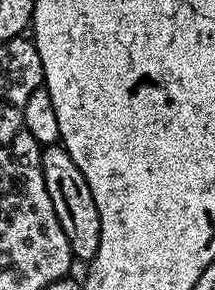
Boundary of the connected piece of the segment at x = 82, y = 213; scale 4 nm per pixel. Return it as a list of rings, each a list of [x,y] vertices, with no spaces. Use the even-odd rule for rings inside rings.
[[[62,144],[44,145],[41,150],[41,168],[45,176],[45,188],[49,188],[49,200],[53,200],[53,212],[57,212],[57,220],[61,220],[61,232],[71,245],[71,253],[83,264],[89,264],[97,256],[97,248],[101,244],[101,216],[97,212],[97,204],[93,200],[93,192],[81,176],[81,168],[73,164],[73,156]]]

